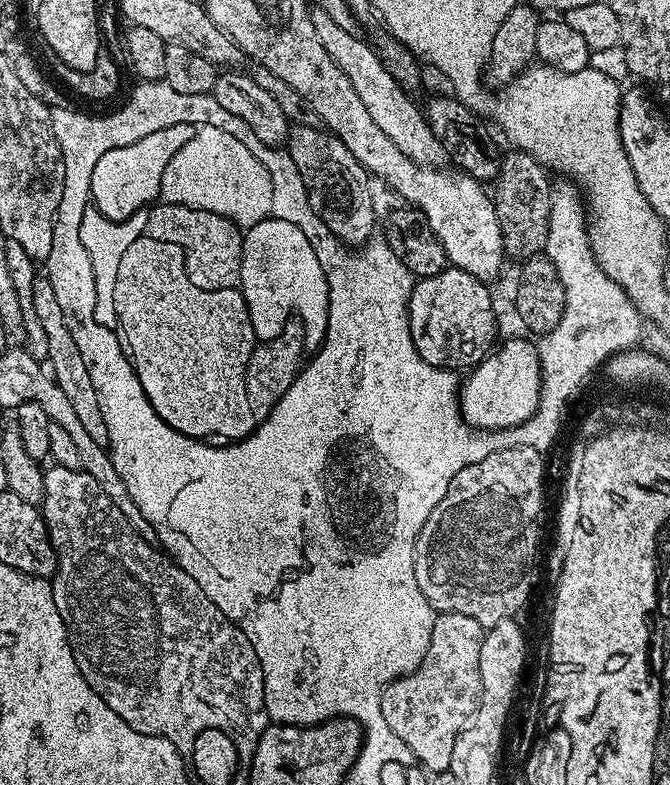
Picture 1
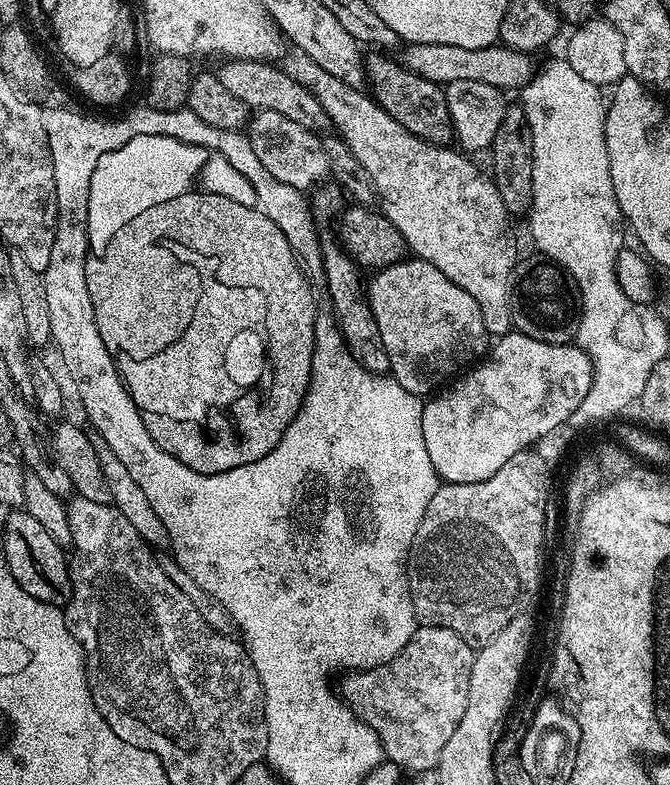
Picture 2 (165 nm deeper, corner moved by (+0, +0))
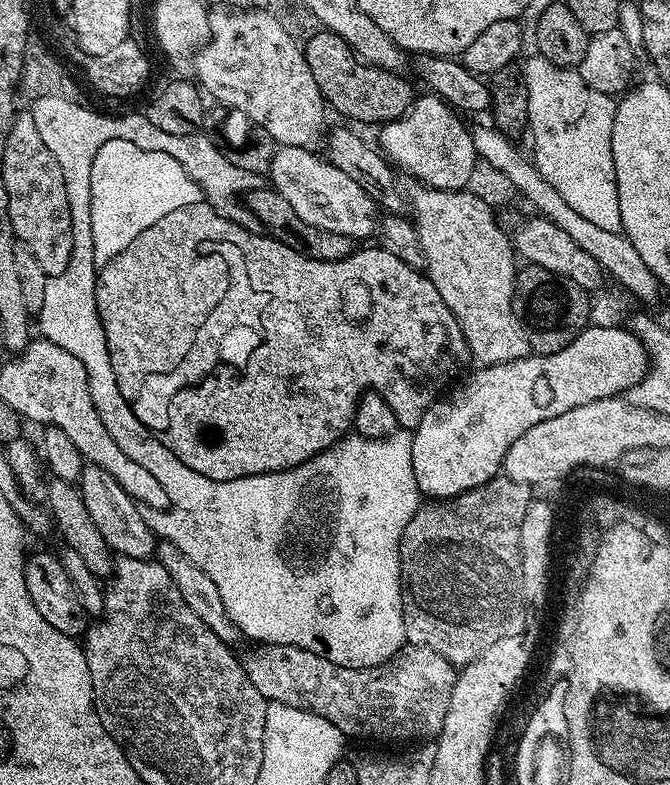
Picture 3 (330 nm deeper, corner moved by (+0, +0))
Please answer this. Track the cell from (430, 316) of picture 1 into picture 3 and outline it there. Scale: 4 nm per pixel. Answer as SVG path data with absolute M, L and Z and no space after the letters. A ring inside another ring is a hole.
M116 140L116 144L108 144L108 148L102 148L104 152L100 152L100 156L94 156L96 168L90 168L92 178L90 223L94 234L94 254L96 263L99 265L96 273L98 318L106 334L106 342L114 361L114 371L119 379L120 388L128 400L132 401L135 416L148 428L156 426L156 428L170 430L168 434L172 438L168 438L168 442L172 442L172 448L184 458L184 464L190 466L190 470L211 480L241 480L254 474L290 470L314 458L320 452L333 448L338 441L349 435L360 396L369 390L382 390L386 402L397 416L399 427L404 430L414 430L418 422L422 422L422 414L426 414L429 406L449 387L447 384L451 382L452 376L459 377L469 367L467 364L470 364L470 353L466 338L462 334L462 326L458 326L458 318L450 314L450 306L442 302L442 294L434 290L434 282L430 282L421 269L406 266L406 262L394 258L390 250L379 246L373 246L373 248L360 246L346 258L334 262L322 262L290 250L290 246L273 240L267 234L252 232L236 224L227 218L225 213L218 212L215 208L196 208L196 212L172 212L172 208L203 200L205 198L203 190L196 185L193 178L190 178L186 170L177 167L177 163L173 163L173 156L170 154L156 156L156 151L132 148L132 146L133 144L120 144L120 140ZM245 278L254 282L250 282L248 286L236 284L236 286L230 286L226 292L218 292L223 284L228 284L228 280ZM268 279L284 280L284 300L280 300L280 312L276 312L276 316L296 316L296 336L284 336L284 332L280 332L280 336L272 336L272 348L258 348L260 310L268 302L266 294L268 288L272 288ZM210 304L212 306L216 304L216 308L212 308L212 312L208 314ZM304 312L312 312L312 320L308 320L308 324L304 324ZM169 352L184 353L180 356L181 361L176 360L170 364ZM198 432L202 432L202 440L196 436ZM204 442L210 446L204 446Z

